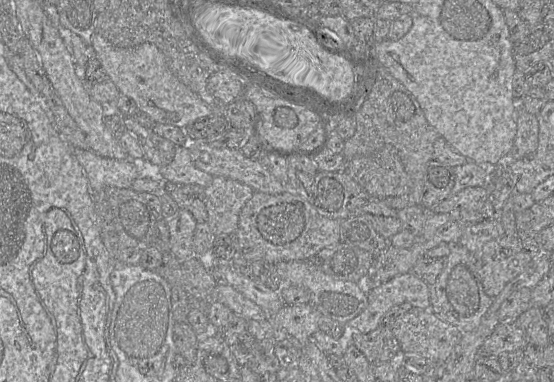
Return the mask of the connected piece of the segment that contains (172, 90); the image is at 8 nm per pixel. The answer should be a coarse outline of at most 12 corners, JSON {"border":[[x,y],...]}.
{"border":[[95,32],[106,77],[155,123],[185,128],[212,107],[146,42]]}

